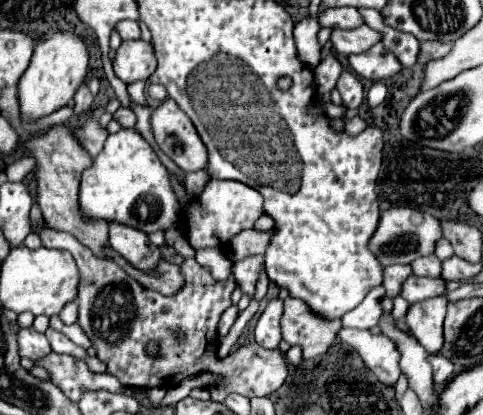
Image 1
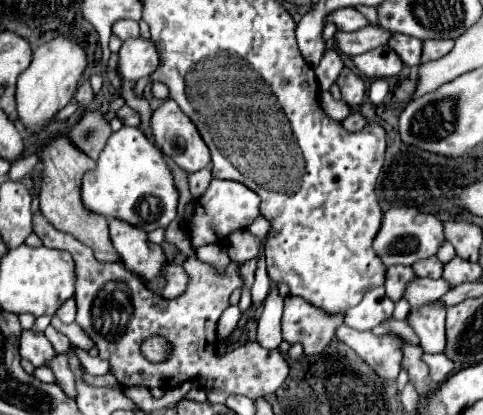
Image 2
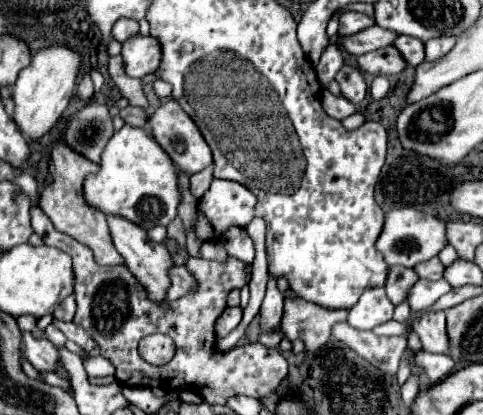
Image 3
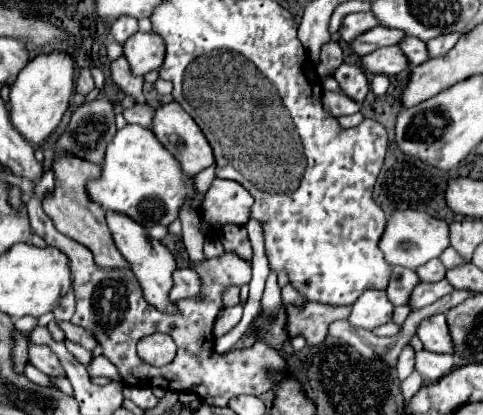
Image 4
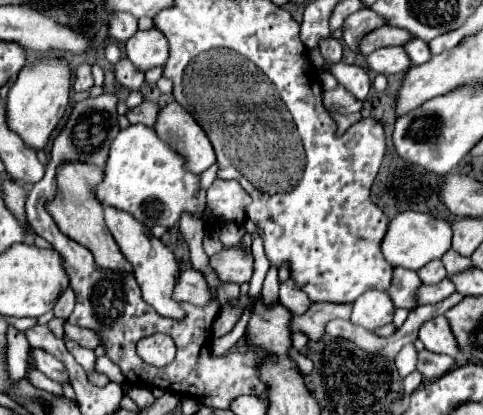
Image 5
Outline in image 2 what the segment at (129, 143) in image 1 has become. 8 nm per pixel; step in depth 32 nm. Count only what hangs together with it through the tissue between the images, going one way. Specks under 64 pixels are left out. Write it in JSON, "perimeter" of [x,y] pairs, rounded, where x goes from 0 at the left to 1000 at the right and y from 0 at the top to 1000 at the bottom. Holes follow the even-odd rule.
{"perimeter":[[[253,304],[224,333],[199,410],[178,414],[170,434],[170,487],[190,511],[236,520],[315,559],[319,549],[344,549],[364,525],[369,458],[335,361],[290,308]]]}

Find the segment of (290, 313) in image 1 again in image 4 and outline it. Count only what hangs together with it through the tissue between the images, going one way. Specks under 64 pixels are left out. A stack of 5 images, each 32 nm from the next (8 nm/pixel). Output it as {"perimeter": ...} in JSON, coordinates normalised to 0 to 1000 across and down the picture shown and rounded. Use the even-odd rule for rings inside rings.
{"perimeter":[[[638,728],[621,752],[592,742],[596,752],[592,795],[605,814],[621,805],[638,819],[638,829],[663,829],[679,805],[679,781],[687,771],[720,766],[725,747],[729,747],[725,737],[683,737],[654,728]]]}

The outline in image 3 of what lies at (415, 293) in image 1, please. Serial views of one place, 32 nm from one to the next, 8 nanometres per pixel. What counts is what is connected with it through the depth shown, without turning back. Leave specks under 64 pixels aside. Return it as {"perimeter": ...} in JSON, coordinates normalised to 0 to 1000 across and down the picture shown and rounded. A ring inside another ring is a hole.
{"perimeter":[[[919,670],[907,680],[865,675],[853,689],[853,704],[845,708],[845,733],[853,747],[878,747],[878,742],[894,737],[911,713],[919,713],[932,699],[936,699],[936,689]]]}

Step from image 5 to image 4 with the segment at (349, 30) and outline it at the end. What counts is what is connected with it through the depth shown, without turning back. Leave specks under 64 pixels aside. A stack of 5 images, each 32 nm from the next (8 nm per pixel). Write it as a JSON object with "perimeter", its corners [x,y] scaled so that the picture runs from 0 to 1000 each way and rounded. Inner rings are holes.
{"perimeter":[[[741,29],[741,34],[720,34],[708,53],[708,67],[704,67],[704,82],[708,82],[708,96],[712,101],[729,101],[737,96],[745,82],[762,77],[766,67],[783,63],[783,43],[770,34],[770,29]]]}

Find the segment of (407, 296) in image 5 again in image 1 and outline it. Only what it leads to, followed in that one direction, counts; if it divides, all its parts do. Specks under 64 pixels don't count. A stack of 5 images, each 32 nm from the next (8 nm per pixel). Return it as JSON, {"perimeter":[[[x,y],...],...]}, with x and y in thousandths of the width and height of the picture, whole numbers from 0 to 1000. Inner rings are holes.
{"perimeter":[[[799,641],[795,646],[795,694],[799,694],[799,708],[807,718],[820,718],[828,713],[828,699],[832,699],[832,684],[836,675],[853,665],[853,646],[849,641]]]}

